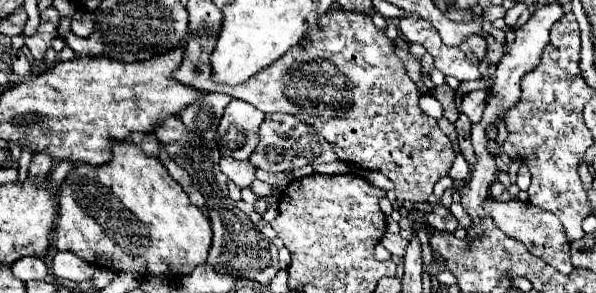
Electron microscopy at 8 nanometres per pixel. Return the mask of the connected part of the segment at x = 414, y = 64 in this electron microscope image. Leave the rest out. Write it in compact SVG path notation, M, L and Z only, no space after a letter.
M396 46L396 55L401 58L406 66L409 77L418 85L422 94L428 92L428 89L424 86L420 76L420 59L412 55L408 49L401 49Z

